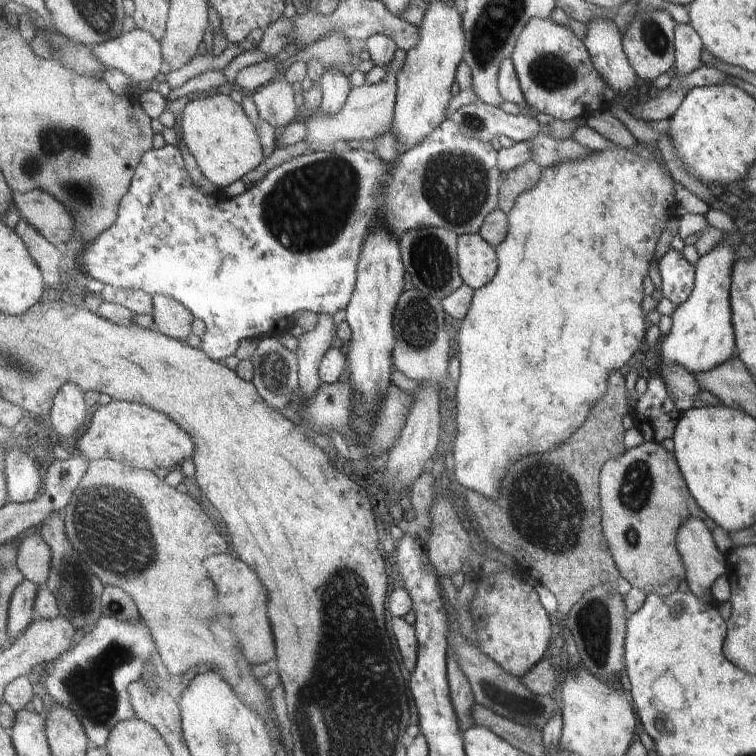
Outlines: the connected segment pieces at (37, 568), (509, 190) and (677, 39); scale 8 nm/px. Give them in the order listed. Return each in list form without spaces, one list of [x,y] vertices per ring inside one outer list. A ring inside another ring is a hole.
[[[38,530],[26,533],[18,545],[18,567],[26,579],[47,585],[52,570],[53,551]]]
[[[538,161],[525,162],[523,166],[508,172],[507,176],[502,178],[502,201],[498,207],[505,214],[509,214],[519,196],[539,186],[541,178],[543,178],[543,166]]]
[[[676,24],[673,29],[673,46],[675,76],[685,76],[699,68],[699,54],[702,42],[697,33],[687,24]]]

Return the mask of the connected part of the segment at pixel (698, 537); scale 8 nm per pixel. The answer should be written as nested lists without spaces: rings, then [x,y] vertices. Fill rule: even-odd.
[[[689,518],[679,524],[679,530],[675,532],[675,548],[681,556],[683,568],[685,568],[685,581],[689,592],[701,600],[712,604],[714,598],[711,594],[711,585],[725,572],[725,555],[721,554],[713,542],[710,531],[705,527],[703,521],[699,518]]]

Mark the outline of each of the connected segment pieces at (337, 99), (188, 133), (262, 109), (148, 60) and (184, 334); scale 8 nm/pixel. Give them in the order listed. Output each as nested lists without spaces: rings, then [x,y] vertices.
[[[327,68],[323,76],[320,78],[321,86],[323,86],[323,114],[337,114],[341,112],[347,104],[350,92],[353,87],[349,78],[333,68]]]
[[[217,93],[191,100],[181,115],[184,144],[198,168],[216,192],[253,172],[266,156],[258,126],[247,116],[244,108],[230,95]]]
[[[285,78],[266,84],[252,97],[264,124],[286,127],[300,118],[295,106],[295,90]]]
[[[137,27],[92,48],[107,69],[121,70],[137,82],[154,83],[163,64],[162,44]]]
[[[157,294],[154,296],[155,329],[174,339],[187,340],[194,330],[196,316],[187,310],[183,303],[177,302],[171,296]]]

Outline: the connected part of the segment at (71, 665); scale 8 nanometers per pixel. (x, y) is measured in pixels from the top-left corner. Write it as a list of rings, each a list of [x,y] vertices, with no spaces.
[[[107,615],[58,659],[49,675],[38,669],[32,676],[35,682],[45,686],[53,705],[67,706],[78,715],[90,742],[99,748],[108,745],[111,731],[119,722],[136,717],[128,691],[130,684],[143,678],[152,663],[159,662],[154,635],[143,620],[133,623]]]

